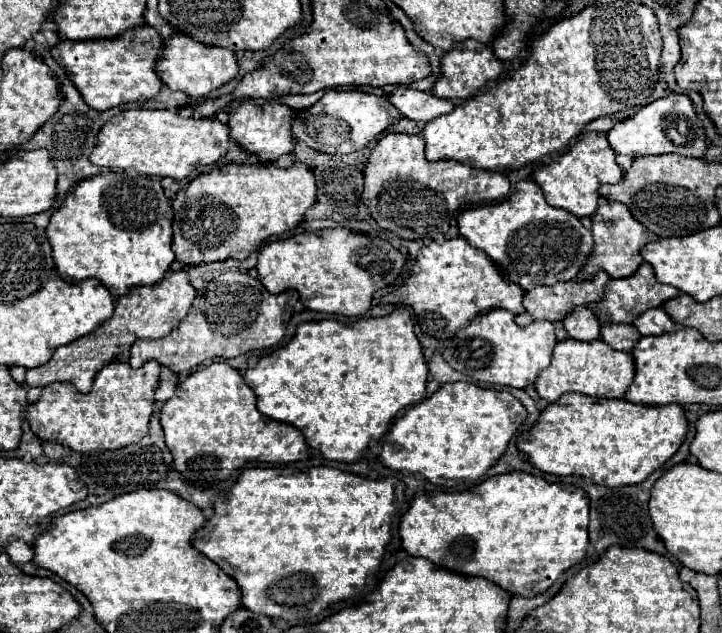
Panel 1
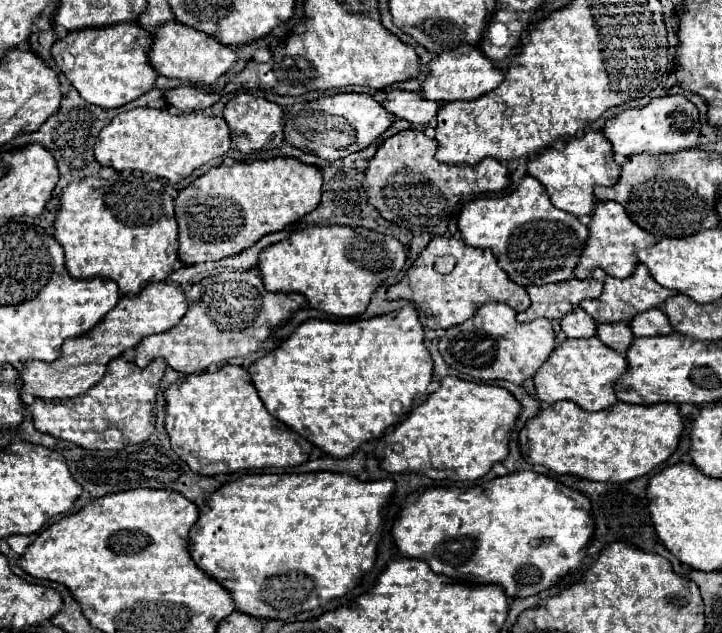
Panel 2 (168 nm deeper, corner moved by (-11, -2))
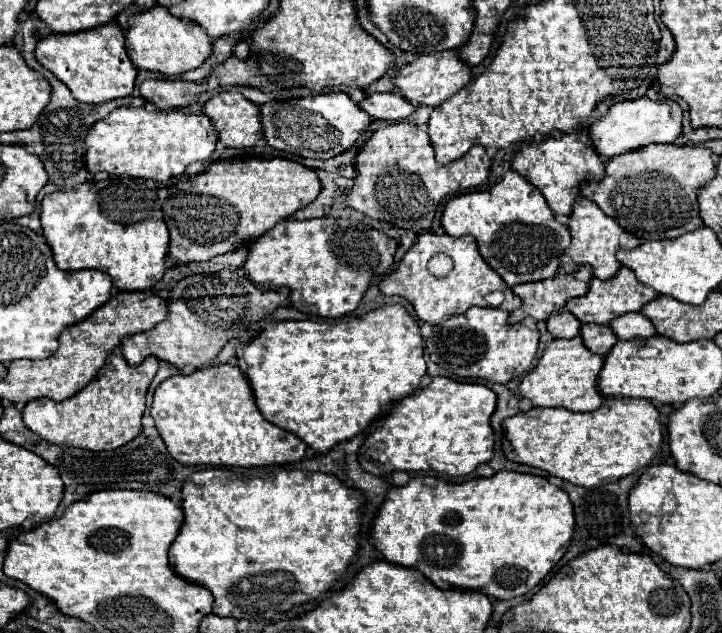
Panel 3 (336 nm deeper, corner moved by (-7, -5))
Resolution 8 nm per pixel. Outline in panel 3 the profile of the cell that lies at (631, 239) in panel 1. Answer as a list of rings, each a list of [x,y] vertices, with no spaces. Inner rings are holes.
[[[579,195],[573,203],[573,211],[569,215],[569,231],[571,231],[571,245],[567,247],[565,255],[561,257],[561,269],[565,273],[575,271],[579,265],[589,265],[593,275],[599,279],[611,279],[619,271],[619,263],[615,253],[619,249],[633,249],[639,245],[639,239],[627,231],[623,231],[613,219],[609,219],[593,201]]]

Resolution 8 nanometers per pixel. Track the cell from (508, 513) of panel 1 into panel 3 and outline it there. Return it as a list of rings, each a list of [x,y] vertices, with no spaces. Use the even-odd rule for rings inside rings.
[[[503,469],[503,471],[497,471],[491,477],[477,477],[477,479],[469,479],[469,481],[463,481],[463,483],[453,483],[453,481],[439,479],[435,475],[411,473],[407,485],[393,487],[385,495],[385,501],[383,501],[383,505],[379,507],[379,511],[373,519],[371,541],[373,541],[375,549],[379,549],[379,553],[389,563],[395,563],[395,565],[401,565],[401,567],[411,567],[411,569],[423,573],[439,589],[457,589],[457,587],[459,589],[475,589],[475,591],[481,591],[481,593],[493,597],[493,599],[515,599],[515,597],[521,597],[521,595],[529,593],[539,583],[543,583],[543,579],[549,575],[549,571],[555,567],[555,563],[563,557],[563,553],[571,545],[573,529],[575,529],[575,515],[573,515],[573,507],[571,507],[571,501],[567,497],[567,493],[563,489],[551,485],[545,477],[525,475],[525,473],[505,471]]]

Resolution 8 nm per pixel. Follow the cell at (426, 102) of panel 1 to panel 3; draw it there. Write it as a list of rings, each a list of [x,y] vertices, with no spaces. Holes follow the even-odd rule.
[[[373,93],[367,95],[357,105],[373,119],[385,119],[385,121],[405,119],[415,111],[415,107],[407,103],[407,99],[403,99],[399,93]]]

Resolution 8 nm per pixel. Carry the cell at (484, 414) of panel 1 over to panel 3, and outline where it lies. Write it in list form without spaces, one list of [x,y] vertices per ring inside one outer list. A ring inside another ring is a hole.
[[[433,377],[433,381],[419,393],[399,399],[395,407],[383,417],[379,429],[371,431],[363,445],[357,451],[359,465],[371,475],[385,475],[393,471],[439,471],[451,477],[469,475],[479,463],[487,463],[493,457],[495,435],[489,425],[489,419],[495,411],[497,397],[495,393],[479,383],[457,383],[449,377]]]

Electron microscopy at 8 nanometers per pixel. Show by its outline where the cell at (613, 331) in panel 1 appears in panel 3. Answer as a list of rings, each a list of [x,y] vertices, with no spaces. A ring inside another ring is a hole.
[[[581,325],[581,339],[585,347],[597,355],[607,355],[617,343],[613,331],[605,325]]]

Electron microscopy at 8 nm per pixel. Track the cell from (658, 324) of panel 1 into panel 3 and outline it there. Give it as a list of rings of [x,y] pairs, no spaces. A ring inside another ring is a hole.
[[[625,313],[615,317],[609,327],[619,339],[647,339],[655,335],[655,327],[641,313]]]

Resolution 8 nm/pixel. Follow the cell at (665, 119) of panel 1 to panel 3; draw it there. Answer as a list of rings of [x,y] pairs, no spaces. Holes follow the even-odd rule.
[[[647,97],[633,99],[633,101],[617,101],[609,107],[609,111],[589,127],[589,137],[593,141],[593,147],[603,157],[615,157],[625,151],[635,151],[647,143],[673,143],[681,135],[681,107],[675,101],[651,101]]]

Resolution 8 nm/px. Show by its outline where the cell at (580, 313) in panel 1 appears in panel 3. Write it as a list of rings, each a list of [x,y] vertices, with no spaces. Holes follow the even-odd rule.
[[[567,309],[551,313],[547,319],[547,331],[555,339],[573,339],[579,335],[579,329],[581,329],[581,323]]]

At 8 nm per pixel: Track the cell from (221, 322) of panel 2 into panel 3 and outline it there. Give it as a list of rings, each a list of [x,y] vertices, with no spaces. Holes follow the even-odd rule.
[[[221,269],[217,273],[209,273],[209,275],[191,275],[185,277],[181,281],[175,283],[175,287],[171,289],[171,295],[167,299],[167,319],[163,323],[157,323],[151,331],[143,331],[143,333],[135,333],[129,335],[121,341],[123,347],[123,357],[127,359],[129,365],[139,365],[145,357],[155,355],[157,359],[175,365],[179,369],[199,369],[205,365],[211,365],[211,361],[217,357],[217,353],[223,349],[223,345],[231,339],[235,339],[239,335],[239,331],[247,329],[249,323],[263,319],[263,311],[265,317],[269,313],[273,313],[283,301],[287,301],[289,291],[263,291],[259,287],[255,287],[245,275],[243,269]]]

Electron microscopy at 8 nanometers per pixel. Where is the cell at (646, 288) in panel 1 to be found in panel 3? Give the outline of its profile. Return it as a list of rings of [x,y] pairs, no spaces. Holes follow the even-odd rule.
[[[621,267],[619,273],[615,273],[615,277],[601,281],[601,279],[593,279],[589,283],[589,291],[581,297],[571,299],[565,309],[569,313],[573,313],[581,323],[599,323],[599,325],[609,325],[615,317],[629,313],[629,311],[641,311],[641,307],[649,301],[653,301],[657,297],[657,291],[651,291],[651,287],[645,287],[643,283],[639,283],[639,279],[635,279],[635,273],[627,267]]]

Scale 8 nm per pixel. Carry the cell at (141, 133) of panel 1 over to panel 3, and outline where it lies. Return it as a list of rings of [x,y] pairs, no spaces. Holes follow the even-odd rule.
[[[119,107],[111,111],[105,119],[97,121],[91,131],[85,137],[85,163],[91,173],[111,173],[111,175],[131,175],[141,179],[153,179],[153,181],[167,181],[171,177],[179,177],[185,167],[193,161],[205,161],[215,151],[217,145],[217,133],[209,121],[207,115],[197,113],[189,115],[183,111],[159,111],[159,109],[147,109],[147,107]]]

